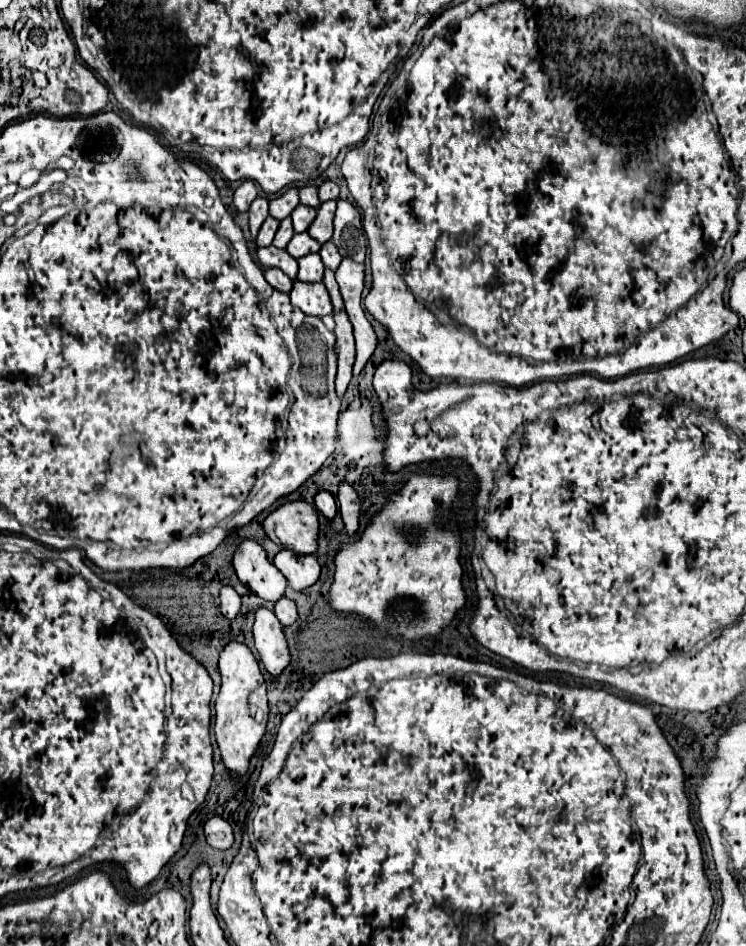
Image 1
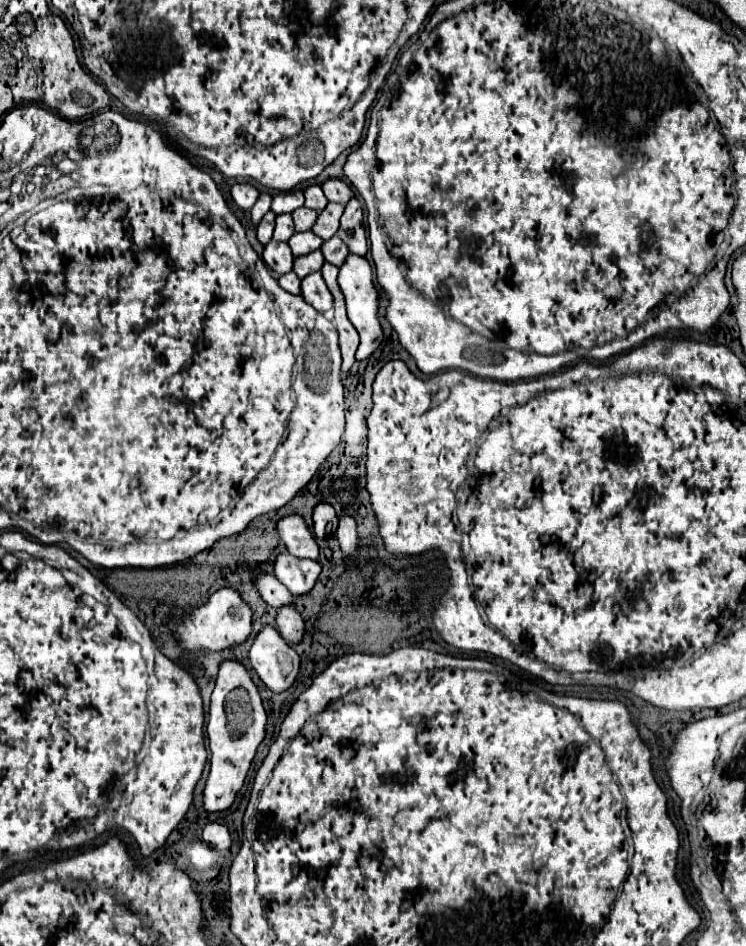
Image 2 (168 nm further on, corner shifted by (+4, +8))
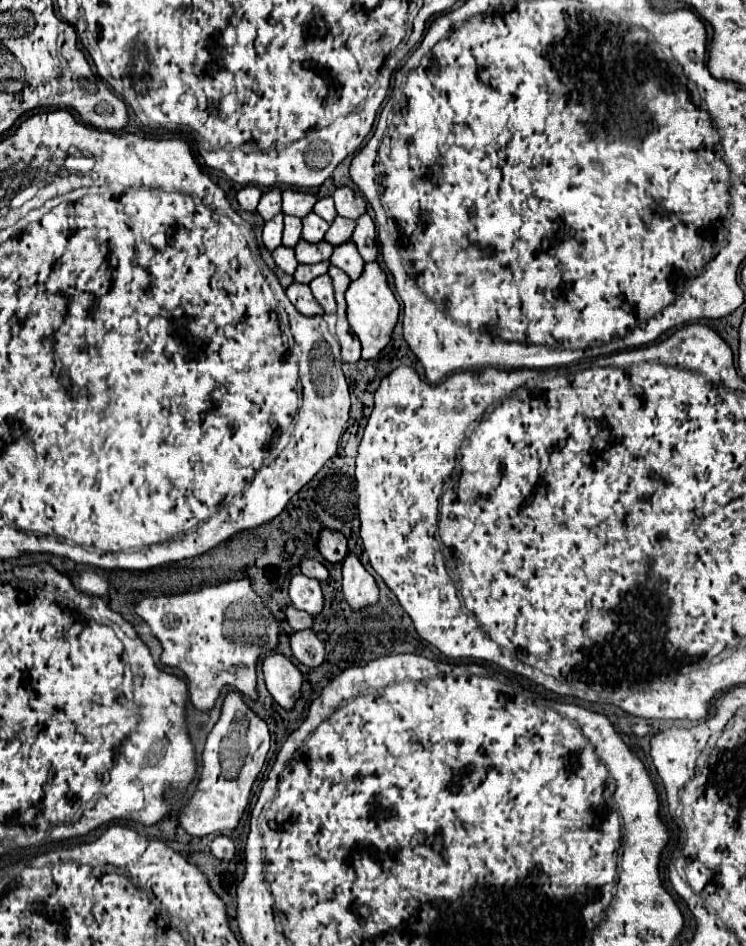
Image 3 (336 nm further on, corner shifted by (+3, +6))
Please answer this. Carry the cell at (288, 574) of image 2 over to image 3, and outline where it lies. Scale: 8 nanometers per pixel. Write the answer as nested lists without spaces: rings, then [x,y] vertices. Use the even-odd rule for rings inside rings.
[[[301,572],[291,574],[289,598],[291,598],[293,606],[297,606],[309,614],[317,614],[323,608],[323,594],[321,594],[319,580],[309,578]]]

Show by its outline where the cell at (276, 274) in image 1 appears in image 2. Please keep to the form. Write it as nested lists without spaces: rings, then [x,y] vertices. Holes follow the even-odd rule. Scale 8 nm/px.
[[[288,272],[284,276],[280,276],[280,286],[290,292],[290,294],[300,294],[300,278],[294,274],[294,272]]]

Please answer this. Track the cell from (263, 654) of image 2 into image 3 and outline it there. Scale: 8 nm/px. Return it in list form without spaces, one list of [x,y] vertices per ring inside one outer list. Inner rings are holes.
[[[277,650],[269,652],[263,658],[263,676],[265,676],[267,690],[275,698],[275,702],[283,708],[293,708],[301,692],[303,674],[291,662],[291,658],[283,656]]]

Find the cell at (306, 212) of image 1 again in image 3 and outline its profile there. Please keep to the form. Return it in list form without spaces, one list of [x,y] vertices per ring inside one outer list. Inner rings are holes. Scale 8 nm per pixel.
[[[313,212],[303,218],[303,238],[307,242],[321,242],[323,236],[325,236],[325,232],[327,232],[327,228],[329,228],[329,222],[321,220]]]

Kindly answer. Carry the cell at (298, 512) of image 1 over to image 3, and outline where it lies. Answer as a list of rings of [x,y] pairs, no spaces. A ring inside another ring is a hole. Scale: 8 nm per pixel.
[[[301,558],[301,564],[299,564],[299,570],[305,574],[305,576],[313,576],[317,580],[325,580],[329,574],[327,574],[327,568],[315,560],[315,558]]]

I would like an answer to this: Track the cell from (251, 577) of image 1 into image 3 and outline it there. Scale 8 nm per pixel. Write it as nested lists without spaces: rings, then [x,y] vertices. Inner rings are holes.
[[[287,604],[287,606],[283,608],[283,614],[285,614],[285,620],[287,620],[287,624],[291,626],[291,630],[305,630],[305,628],[311,628],[313,618],[311,618],[307,612],[297,610],[293,604]]]

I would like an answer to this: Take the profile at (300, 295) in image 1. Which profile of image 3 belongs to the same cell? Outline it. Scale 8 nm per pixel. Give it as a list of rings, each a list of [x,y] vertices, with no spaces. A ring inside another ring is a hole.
[[[329,274],[317,276],[311,284],[309,284],[315,300],[321,304],[325,314],[333,314],[335,312],[335,298],[333,298],[333,286],[331,286],[331,278]]]

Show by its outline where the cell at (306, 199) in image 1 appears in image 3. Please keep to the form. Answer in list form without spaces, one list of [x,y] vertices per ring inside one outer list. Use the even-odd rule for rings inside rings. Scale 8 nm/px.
[[[321,198],[321,200],[317,200],[317,204],[313,206],[313,212],[315,214],[319,214],[323,220],[327,220],[327,222],[331,222],[333,218],[335,218],[335,206],[333,206],[333,198]]]

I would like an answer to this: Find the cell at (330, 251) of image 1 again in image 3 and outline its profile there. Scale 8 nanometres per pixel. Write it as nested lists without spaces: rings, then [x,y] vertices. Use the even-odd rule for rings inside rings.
[[[349,240],[349,242],[343,242],[339,246],[335,246],[329,262],[337,268],[341,268],[351,280],[355,280],[355,276],[361,274],[361,268],[363,268],[363,258],[359,256],[357,252],[357,246]]]

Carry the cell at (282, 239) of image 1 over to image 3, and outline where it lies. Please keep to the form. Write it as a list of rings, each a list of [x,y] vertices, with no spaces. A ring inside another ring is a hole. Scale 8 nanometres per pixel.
[[[285,216],[285,228],[283,228],[283,244],[289,248],[295,248],[295,244],[301,238],[301,218],[297,216]]]

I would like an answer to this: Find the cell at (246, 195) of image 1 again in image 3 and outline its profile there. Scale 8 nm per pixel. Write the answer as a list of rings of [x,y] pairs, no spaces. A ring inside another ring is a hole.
[[[245,186],[237,192],[237,200],[239,200],[239,206],[243,210],[249,210],[249,212],[255,212],[259,200],[261,200],[261,190],[259,188],[253,188],[253,186]]]

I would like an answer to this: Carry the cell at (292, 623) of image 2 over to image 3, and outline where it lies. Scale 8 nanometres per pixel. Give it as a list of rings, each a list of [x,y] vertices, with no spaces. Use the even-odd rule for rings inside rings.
[[[297,630],[297,632],[291,632],[289,634],[289,642],[291,642],[291,650],[293,650],[293,656],[309,666],[309,668],[315,668],[323,662],[323,656],[325,656],[325,648],[323,648],[323,642],[313,634],[313,630]]]

